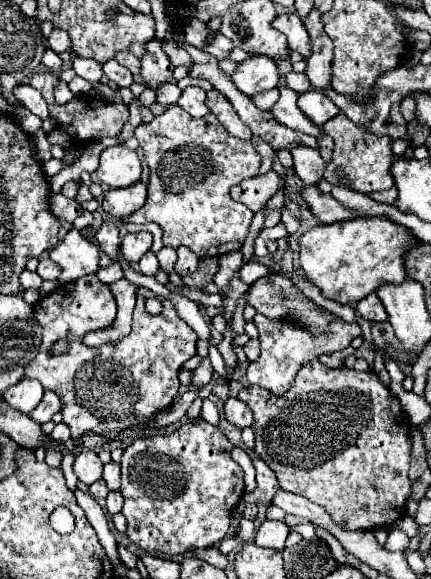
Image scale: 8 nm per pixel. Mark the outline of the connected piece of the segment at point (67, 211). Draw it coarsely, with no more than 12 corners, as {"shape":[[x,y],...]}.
{"shape":[[63,194],[49,198],[49,208],[59,218],[73,222],[83,212],[77,200]]}

